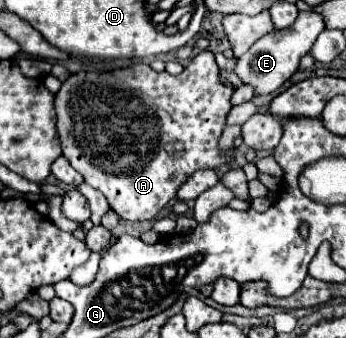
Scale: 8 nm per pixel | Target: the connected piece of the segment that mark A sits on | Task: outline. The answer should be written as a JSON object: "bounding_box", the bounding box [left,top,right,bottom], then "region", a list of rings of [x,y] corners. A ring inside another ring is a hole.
{"bounding_box":[55,51,233,221],"region":[[[201,51],[197,57],[193,57],[181,75],[169,75],[167,71],[163,73],[157,73],[153,71],[149,65],[145,63],[137,63],[137,65],[131,65],[127,69],[115,69],[115,71],[79,71],[71,77],[67,77],[61,85],[61,89],[57,91],[55,95],[55,111],[57,111],[57,133],[59,133],[59,141],[61,141],[61,149],[63,149],[63,155],[67,157],[67,161],[71,163],[73,169],[77,169],[83,177],[85,177],[85,183],[95,187],[97,191],[101,191],[107,199],[107,203],[111,205],[111,209],[121,217],[121,219],[129,219],[129,221],[149,221],[149,219],[155,219],[157,213],[171,201],[175,199],[175,193],[177,189],[187,181],[187,177],[191,177],[195,171],[199,169],[215,169],[219,167],[221,163],[225,163],[227,159],[231,159],[231,153],[221,157],[219,155],[219,149],[217,149],[217,141],[223,133],[223,127],[225,127],[225,117],[231,109],[231,99],[233,95],[233,89],[231,87],[225,87],[221,81],[219,81],[219,67],[215,63],[215,57],[211,51]]]}

